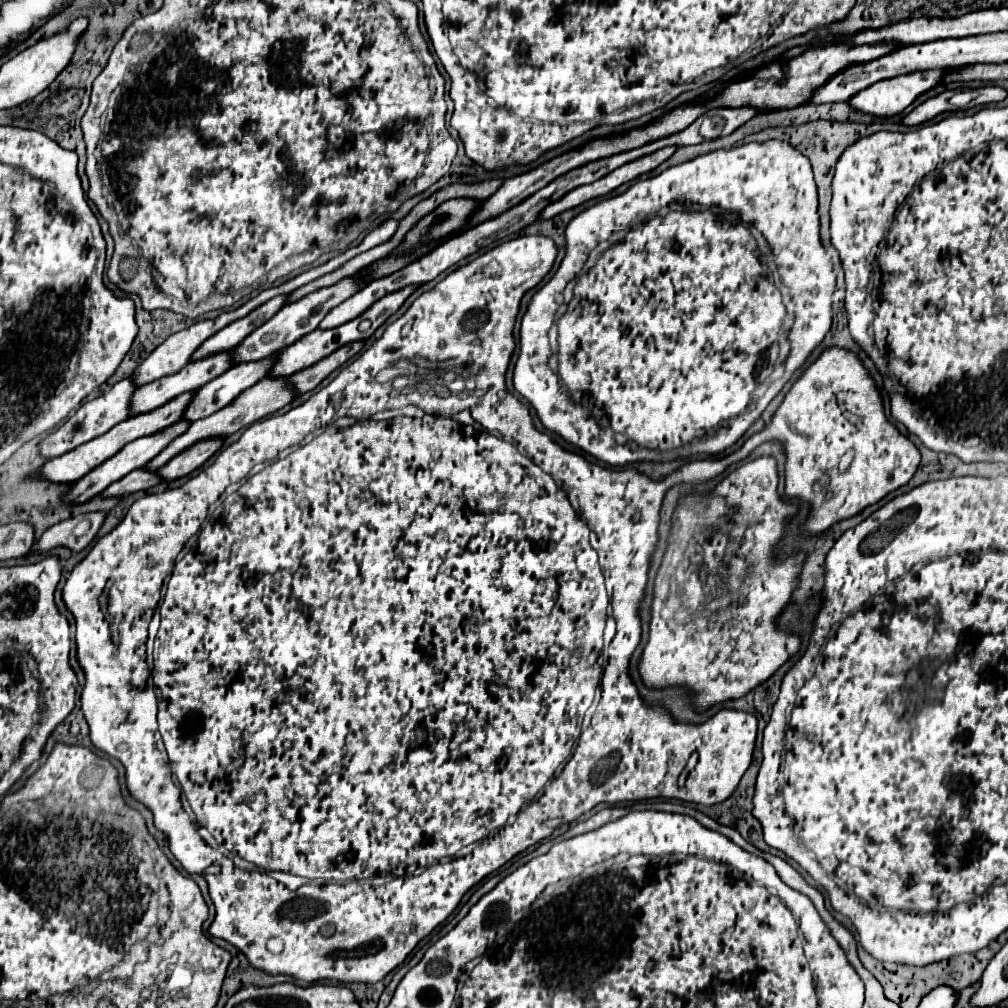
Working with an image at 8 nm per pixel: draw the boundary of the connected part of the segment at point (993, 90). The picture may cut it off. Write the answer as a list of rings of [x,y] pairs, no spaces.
[[[983,86],[983,88],[977,88],[977,98],[971,102],[971,106],[983,106],[983,104],[997,104],[1001,100],[1007,98],[1007,90],[999,88],[999,86]]]

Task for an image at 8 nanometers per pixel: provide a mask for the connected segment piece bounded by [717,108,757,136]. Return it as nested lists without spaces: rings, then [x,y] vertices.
[[[721,108],[717,110],[719,116],[725,120],[725,128],[723,128],[723,134],[721,136],[729,136],[735,128],[739,128],[743,122],[747,122],[749,118],[753,118],[757,112],[753,112],[753,108],[735,108],[735,110],[727,110],[727,108]]]

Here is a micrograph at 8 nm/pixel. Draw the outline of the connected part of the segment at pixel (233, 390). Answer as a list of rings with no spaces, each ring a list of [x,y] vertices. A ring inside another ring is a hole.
[[[269,356],[269,360],[257,360],[249,364],[241,364],[241,368],[229,368],[215,380],[207,382],[203,388],[199,388],[191,402],[187,404],[181,420],[195,422],[205,416],[215,414],[217,410],[231,404],[241,392],[257,384],[257,380],[263,380],[273,364],[275,356]]]

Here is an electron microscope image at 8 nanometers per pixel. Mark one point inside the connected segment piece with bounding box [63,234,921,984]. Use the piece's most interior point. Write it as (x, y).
(385, 612)

